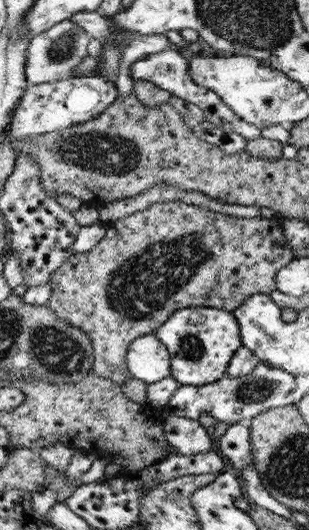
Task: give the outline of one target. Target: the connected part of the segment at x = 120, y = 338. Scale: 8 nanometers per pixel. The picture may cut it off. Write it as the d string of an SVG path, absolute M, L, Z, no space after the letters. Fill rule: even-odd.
M167 201L152 204L145 210L134 213L132 216L123 218L122 220L103 222L107 227L105 236L87 252L73 253L65 262L59 266L59 270L55 270L50 278L50 284L53 288L53 293L49 297L49 302L46 304L51 310L69 322L71 326L78 327L79 330L86 331L90 335L91 342L95 348L95 364L92 372L97 375L102 375L103 378L109 378L111 382L117 382L119 386L124 386L125 382L132 377L130 369L126 364L126 354L129 352L131 341L136 338L145 336L145 334L155 334L157 330L165 324L166 320L179 309L187 307L211 307L220 308L228 311L234 311L247 297L257 293L270 294L275 288L275 274L283 266L290 264L293 260L293 254L287 252L287 240L285 240L285 232L281 232L281 226L272 220L265 220L263 217L256 218L238 218L233 215L223 215L219 211L209 210L205 207L194 206L191 203L183 201Z

